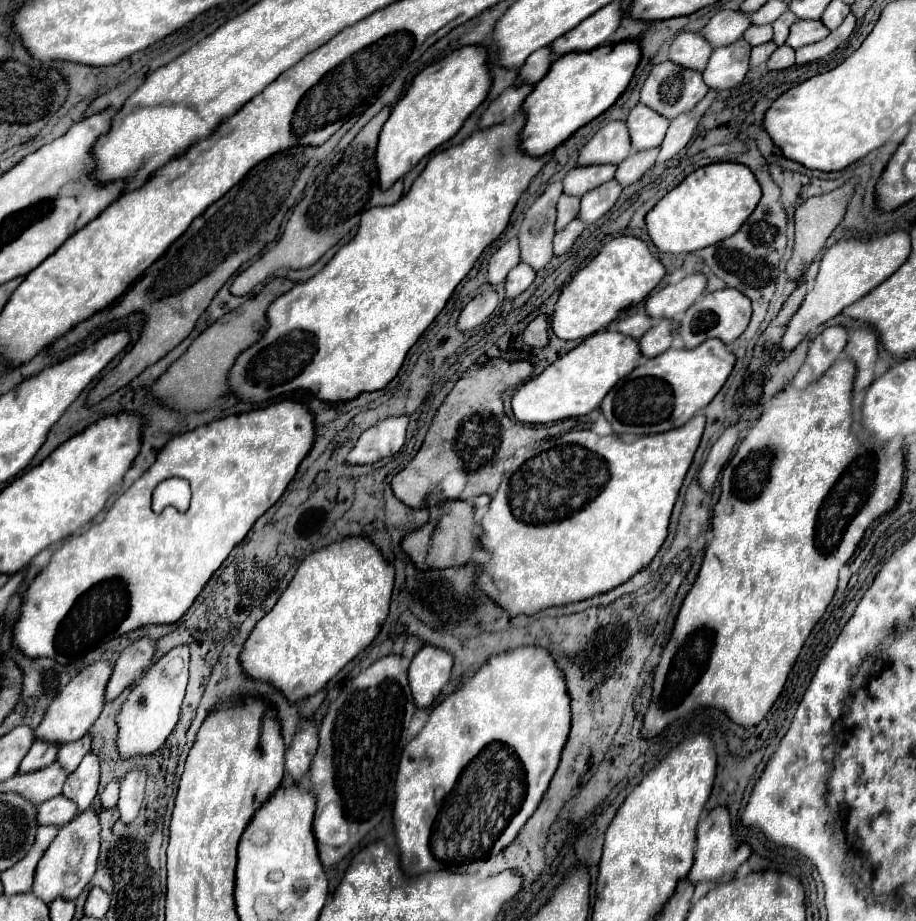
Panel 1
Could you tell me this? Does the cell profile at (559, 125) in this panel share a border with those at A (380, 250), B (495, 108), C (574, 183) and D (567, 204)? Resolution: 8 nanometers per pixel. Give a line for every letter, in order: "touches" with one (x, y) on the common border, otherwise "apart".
A: touches (521, 146)
B: touches (526, 97)
C: apart
D: apart

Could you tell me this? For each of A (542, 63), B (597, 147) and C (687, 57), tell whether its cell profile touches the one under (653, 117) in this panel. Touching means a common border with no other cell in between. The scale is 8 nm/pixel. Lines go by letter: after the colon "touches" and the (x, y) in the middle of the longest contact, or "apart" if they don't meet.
A: apart
B: touches (629, 135)
C: apart

